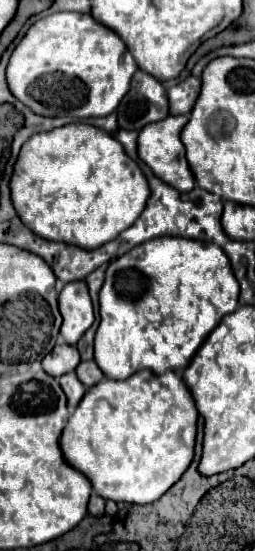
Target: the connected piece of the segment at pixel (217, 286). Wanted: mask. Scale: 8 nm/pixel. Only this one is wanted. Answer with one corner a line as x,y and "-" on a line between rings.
188,238
148,240
108,264
100,290
100,326
94,336
94,362
112,380
130,378
140,370
150,370
156,376
168,370
182,372
220,320
238,308
238,290
228,256
214,242

